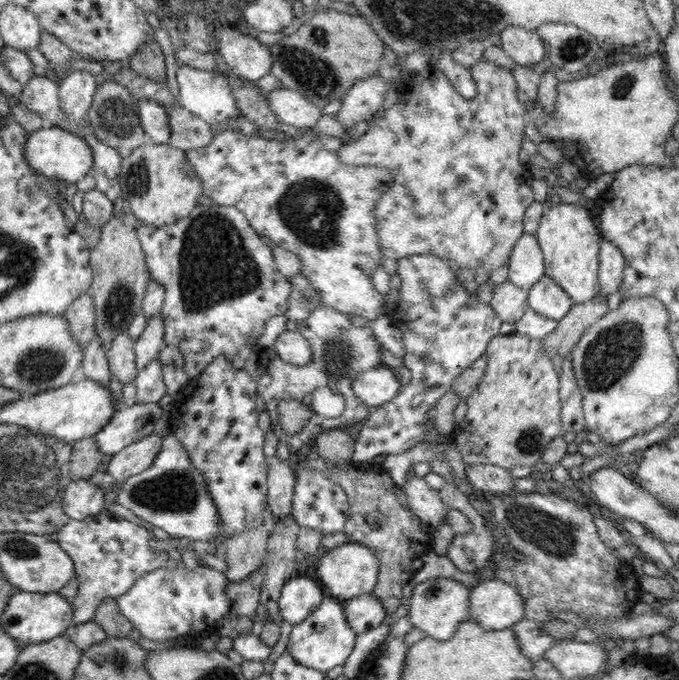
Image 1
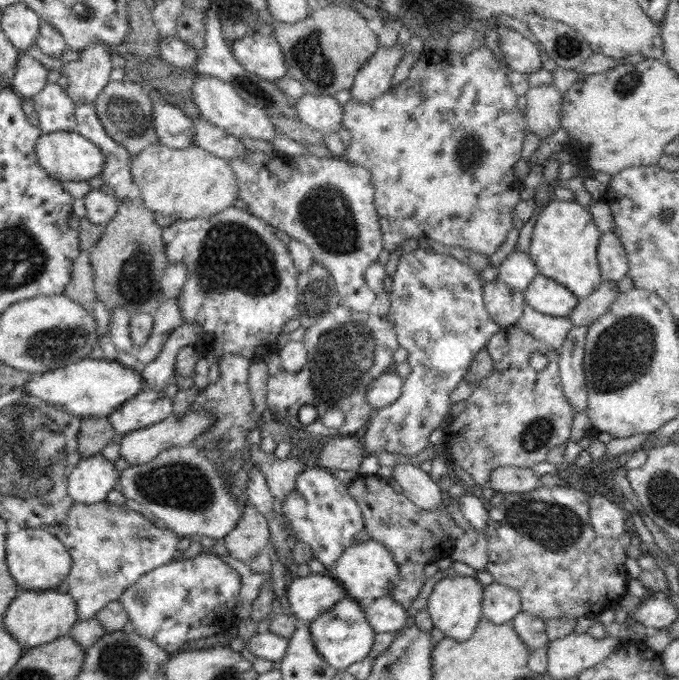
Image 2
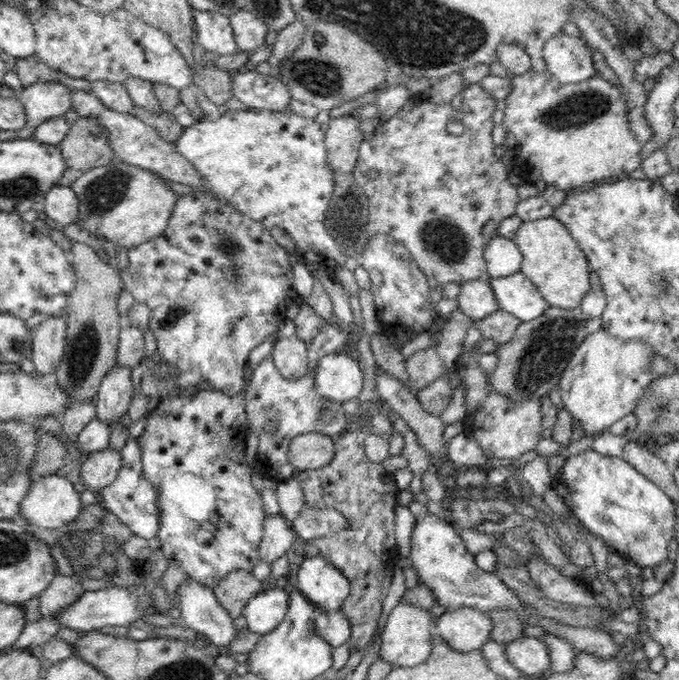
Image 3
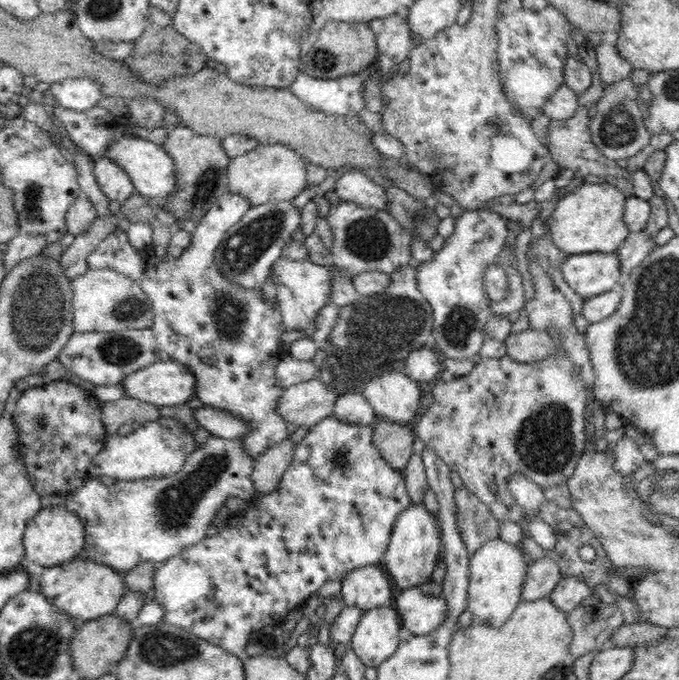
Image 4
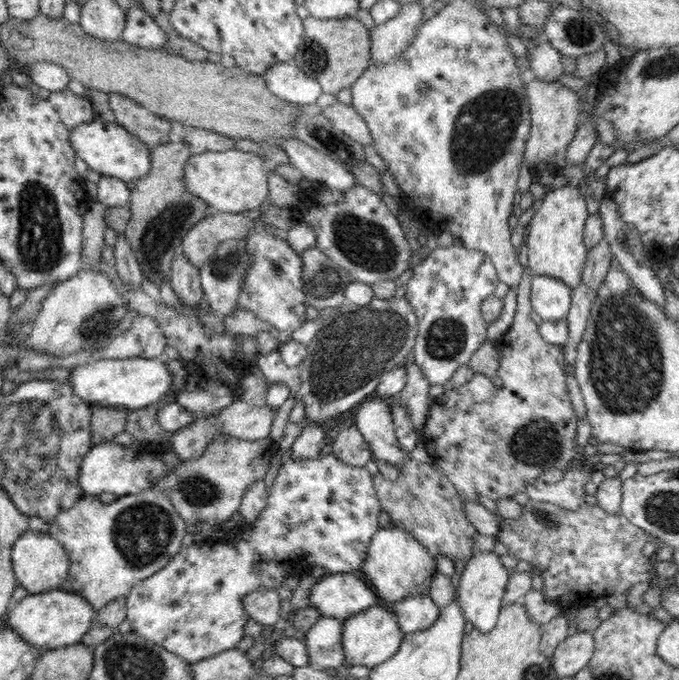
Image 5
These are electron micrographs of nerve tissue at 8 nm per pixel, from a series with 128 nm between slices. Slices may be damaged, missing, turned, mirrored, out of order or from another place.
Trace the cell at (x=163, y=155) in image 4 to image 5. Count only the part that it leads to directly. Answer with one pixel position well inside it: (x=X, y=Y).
(x=110, y=150)

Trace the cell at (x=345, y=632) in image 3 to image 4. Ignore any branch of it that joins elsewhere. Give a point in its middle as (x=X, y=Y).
(x=422, y=610)

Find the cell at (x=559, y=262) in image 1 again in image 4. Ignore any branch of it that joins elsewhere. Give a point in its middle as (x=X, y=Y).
(x=588, y=221)

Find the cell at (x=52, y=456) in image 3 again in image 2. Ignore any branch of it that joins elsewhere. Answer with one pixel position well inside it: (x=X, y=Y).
(x=96, y=434)

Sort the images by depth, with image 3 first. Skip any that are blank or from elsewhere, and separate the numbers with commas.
3, 1, 2, 5, 4

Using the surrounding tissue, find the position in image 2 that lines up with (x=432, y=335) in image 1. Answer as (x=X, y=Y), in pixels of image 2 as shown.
(x=421, y=330)

